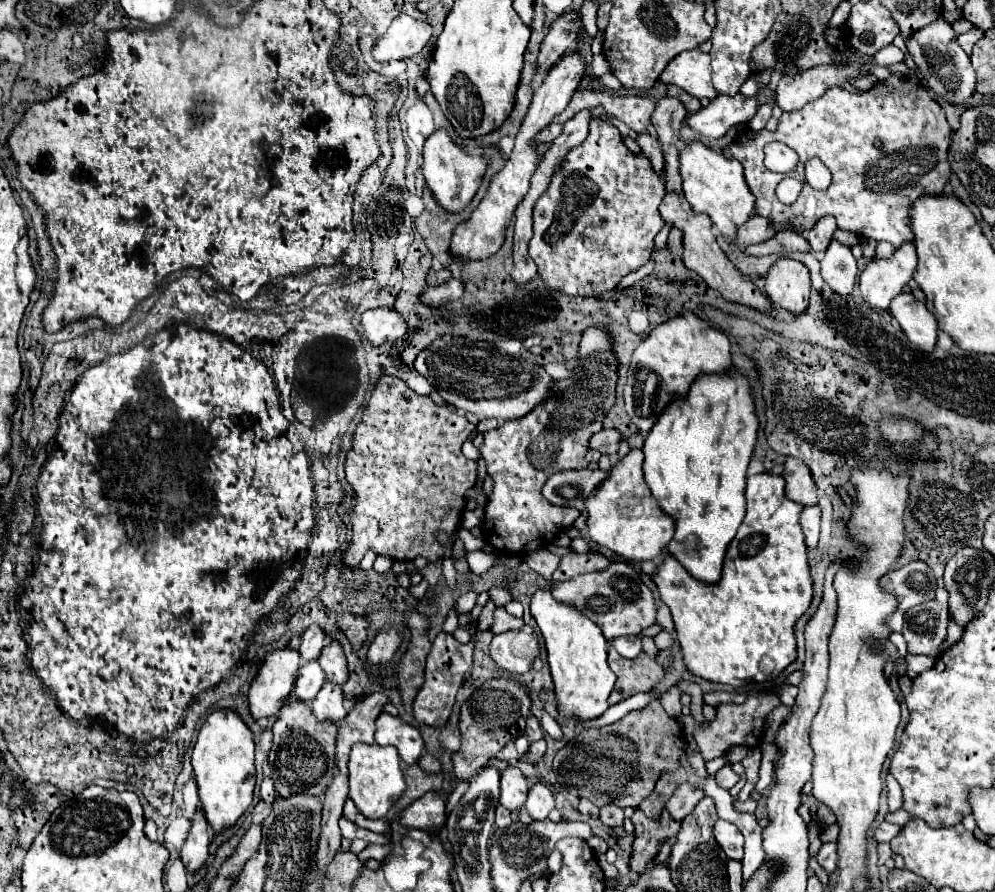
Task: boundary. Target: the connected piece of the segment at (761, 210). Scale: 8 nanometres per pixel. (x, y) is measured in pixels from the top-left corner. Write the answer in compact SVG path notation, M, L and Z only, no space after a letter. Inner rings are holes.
M906 64L890 66L890 70L892 78L878 82L868 92L862 92L862 96L834 86L816 102L808 102L802 110L784 112L776 132L748 132L722 152L726 158L732 156L744 166L746 184L756 196L754 212L768 218L774 230L794 230L800 234L812 230L822 216L830 214L836 218L838 228L876 242L890 242L894 248L914 240L908 226L908 206L918 196L942 194L950 178L946 152L952 130L942 108ZM874 138L884 142L882 150L872 146ZM768 142L784 142L796 150L800 156L798 168L788 174L768 172L764 166L764 146ZM814 156L818 156L832 174L832 184L826 190L814 190L804 178L804 164ZM784 176L802 182L798 200L788 206L776 198L776 186Z

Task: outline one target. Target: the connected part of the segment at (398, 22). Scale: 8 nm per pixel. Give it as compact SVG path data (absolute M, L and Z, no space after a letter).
M400 14L394 18L390 28L372 48L372 56L376 62L402 60L418 54L424 44L432 36L432 26L424 20L416 20L408 14Z

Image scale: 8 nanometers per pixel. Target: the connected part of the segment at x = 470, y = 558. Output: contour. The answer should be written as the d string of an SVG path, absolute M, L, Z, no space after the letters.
M482 551L468 552L466 557L470 570L476 575L487 572L490 568L498 566L503 561L502 557L500 559L498 556L485 554Z

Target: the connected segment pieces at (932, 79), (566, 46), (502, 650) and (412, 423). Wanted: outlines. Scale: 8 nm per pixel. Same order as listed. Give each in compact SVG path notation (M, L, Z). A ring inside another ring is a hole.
M938 18L934 24L924 26L922 30L914 32L912 38L906 40L906 48L908 48L910 56L914 58L916 66L922 70L928 86L938 96L946 96L948 102L952 102L952 104L966 104L966 100L974 94L976 78L974 78L974 70L972 70L970 58L958 46L956 32L952 30L952 26L948 22Z
M576 12L562 14L552 22L550 32L546 34L540 46L540 54L536 60L536 72L540 74L548 72L568 50L574 48L580 26L582 26L582 20L580 20L580 14Z
M522 626L522 630L494 636L490 644L490 656L498 668L510 674L528 672L532 660L538 656L536 632L530 626Z
M382 376L376 382L372 396L362 410L362 418L352 436L352 448L344 462L346 482L352 486L356 500L356 506L350 512L352 542L342 554L348 566L358 566L368 550L400 562L414 560L416 556L424 556L434 562L452 554L452 544L444 548L436 540L436 532L442 530L454 536L466 504L466 492L476 484L478 462L468 460L460 450L474 428L476 426L464 416L448 410L446 406L436 406L428 396L420 396L410 390L400 378Z

